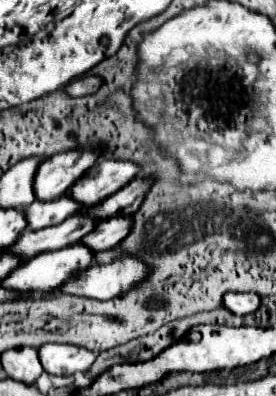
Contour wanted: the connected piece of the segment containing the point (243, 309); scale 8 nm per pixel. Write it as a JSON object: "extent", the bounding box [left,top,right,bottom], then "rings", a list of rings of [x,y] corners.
{"extent":[224,292,260,314],"rings":[[[240,292],[240,294],[226,294],[224,298],[224,304],[228,302],[228,298],[240,298],[240,314],[248,314],[248,312],[254,312],[260,304],[260,296],[258,294],[248,294],[248,292]]]}

